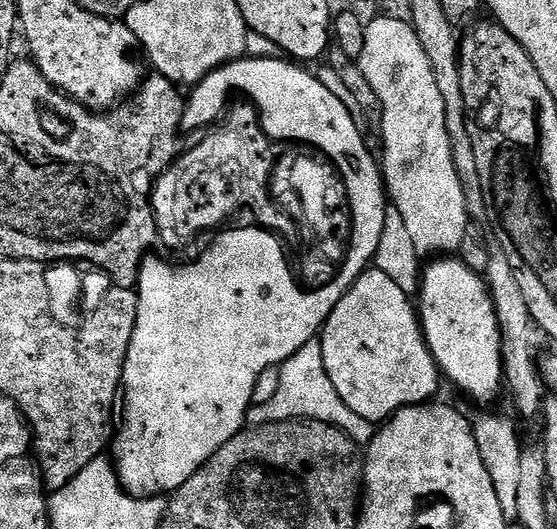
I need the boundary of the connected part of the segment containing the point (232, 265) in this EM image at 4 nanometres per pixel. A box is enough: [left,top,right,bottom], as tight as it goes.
[114,56,390,498]

